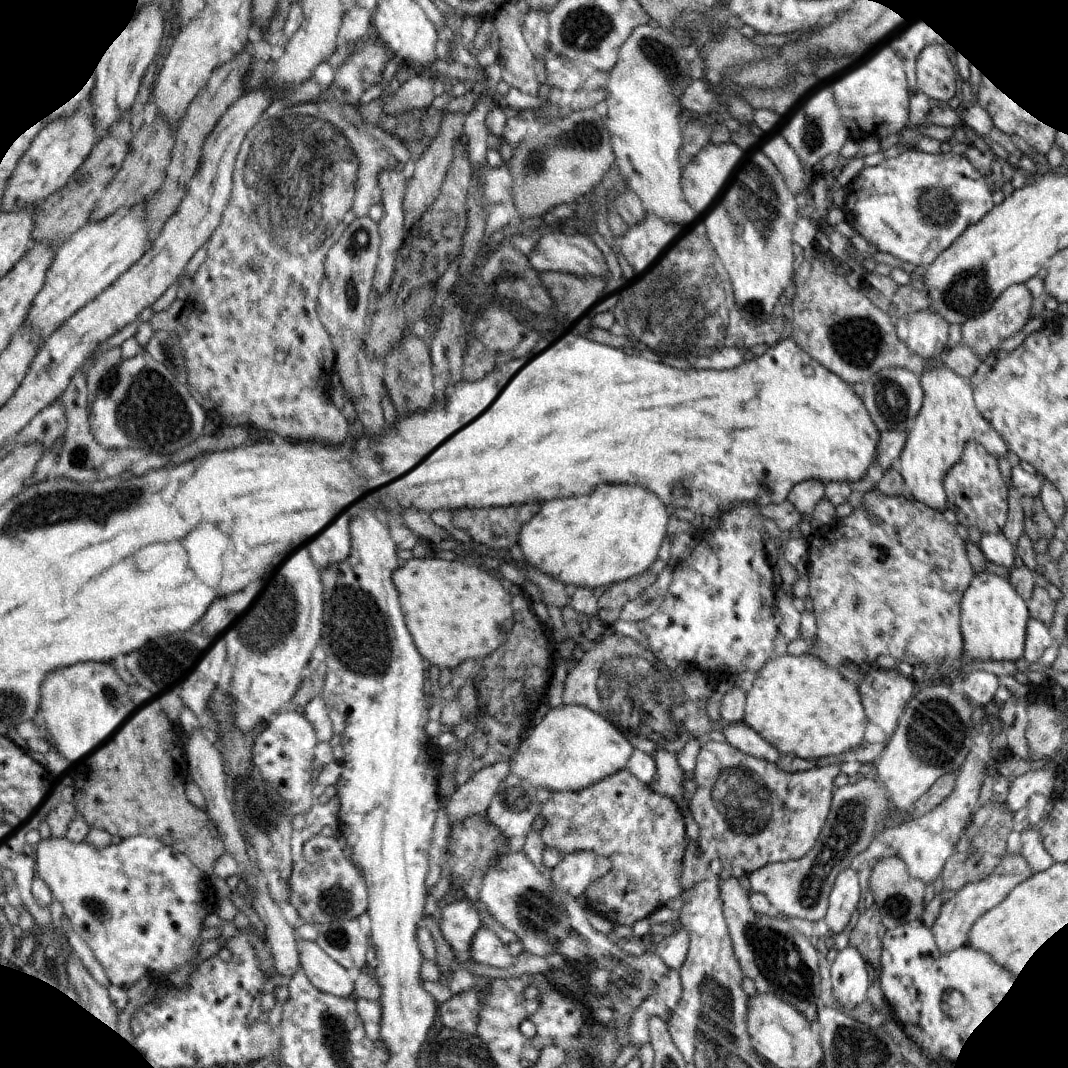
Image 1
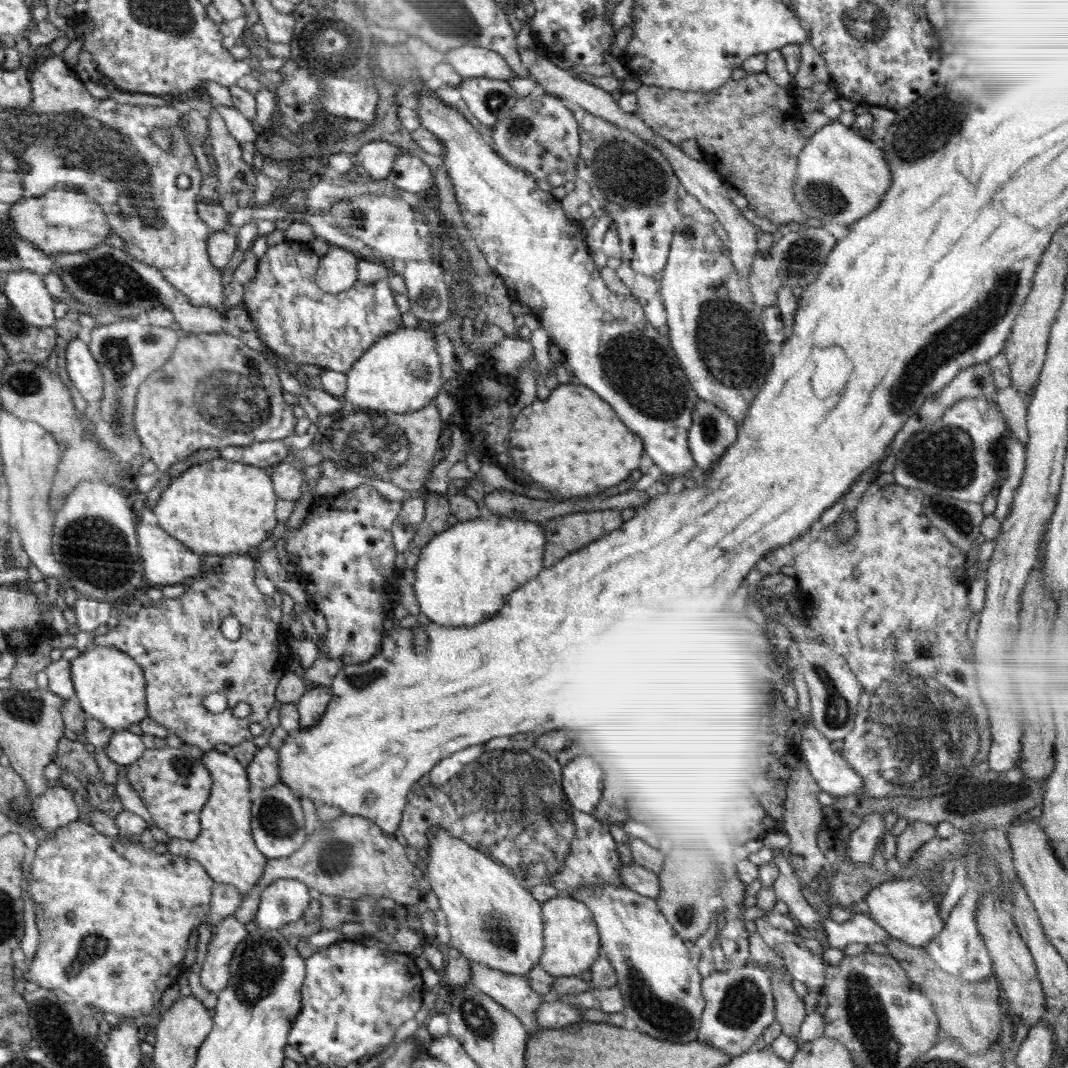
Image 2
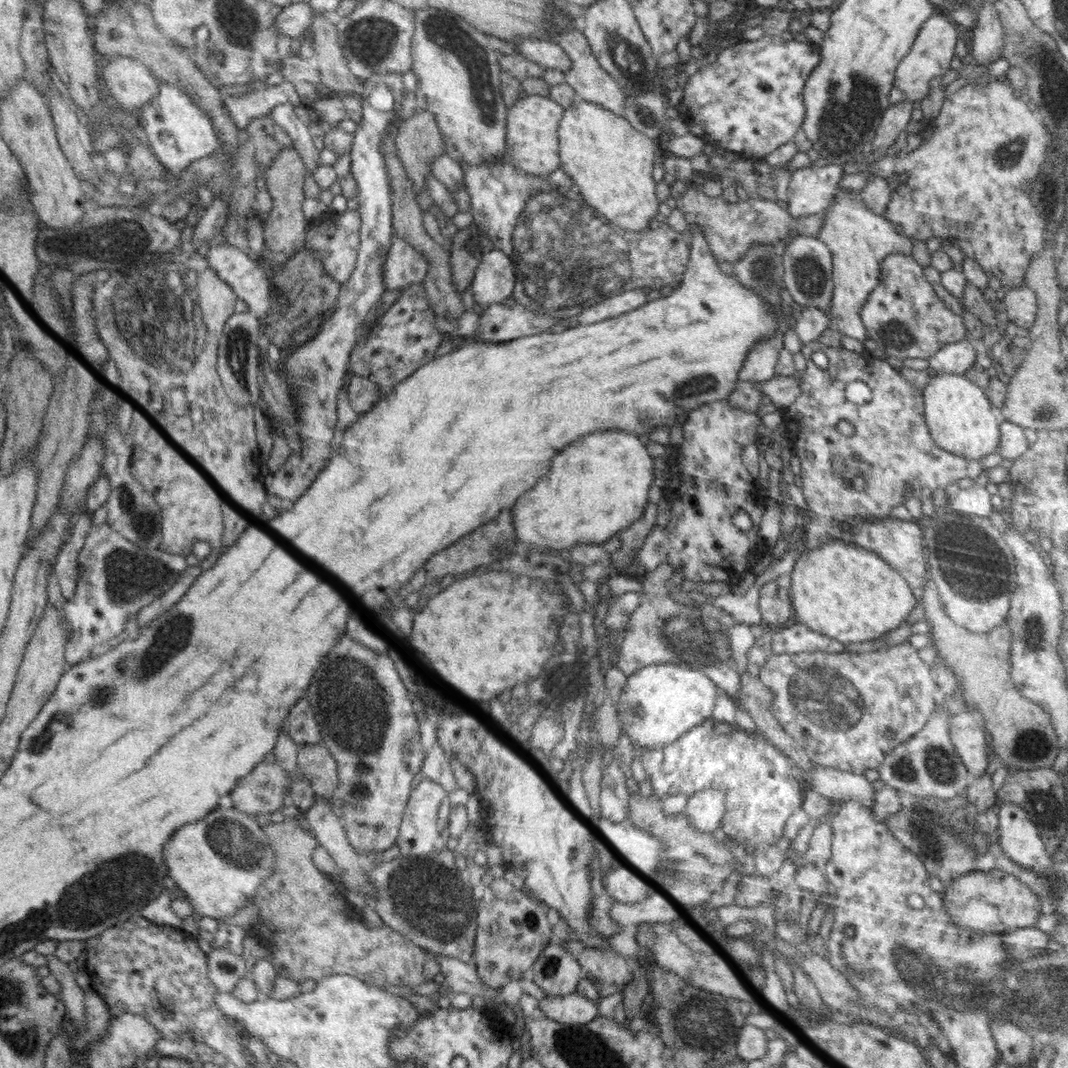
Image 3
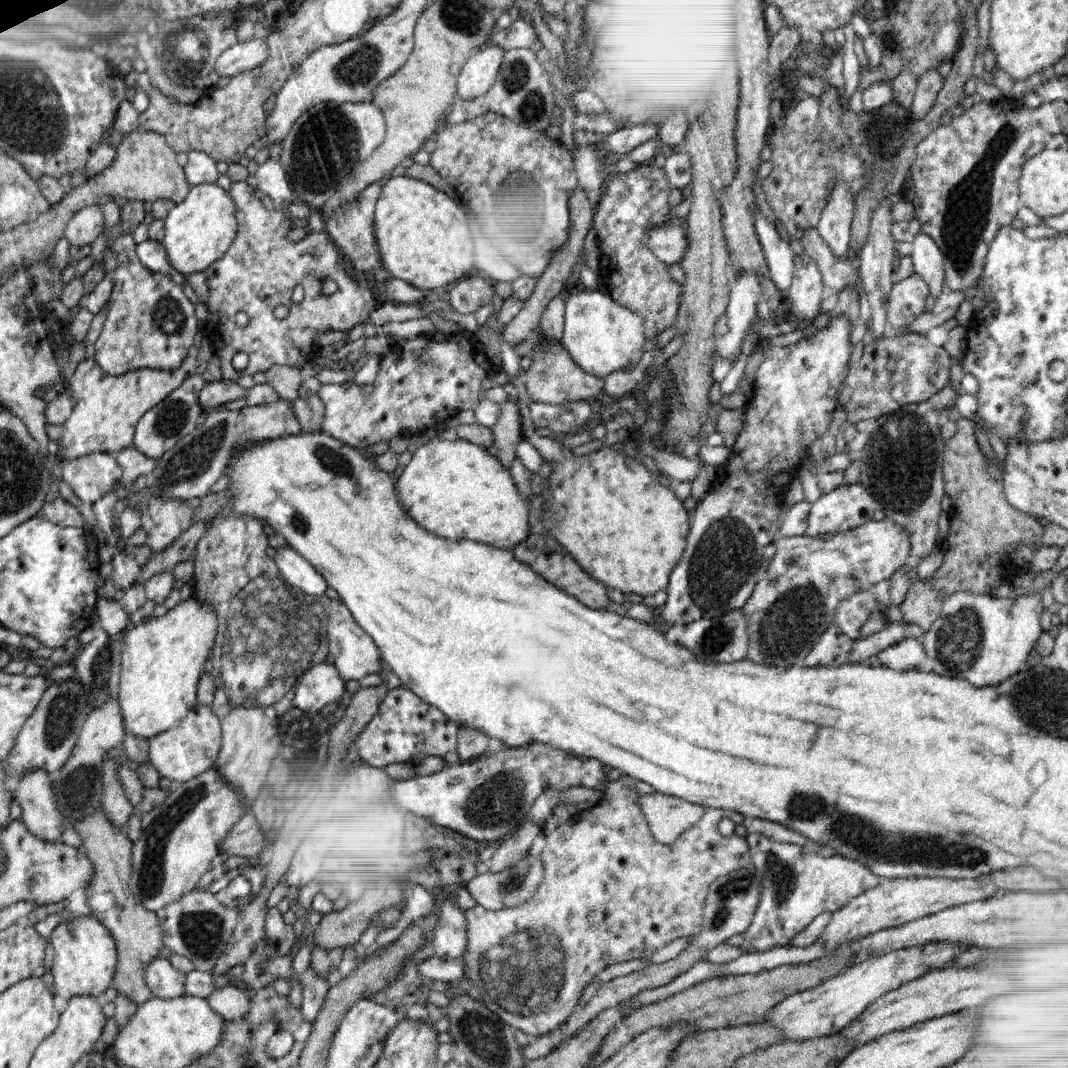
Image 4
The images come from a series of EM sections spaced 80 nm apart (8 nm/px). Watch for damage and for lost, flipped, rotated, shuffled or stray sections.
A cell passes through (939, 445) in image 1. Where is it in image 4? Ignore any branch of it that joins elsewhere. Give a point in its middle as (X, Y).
(106, 410)

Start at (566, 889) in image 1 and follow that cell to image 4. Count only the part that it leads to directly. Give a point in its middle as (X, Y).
(669, 244)

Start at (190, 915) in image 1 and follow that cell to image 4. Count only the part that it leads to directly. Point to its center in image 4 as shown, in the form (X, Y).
(1062, 481)

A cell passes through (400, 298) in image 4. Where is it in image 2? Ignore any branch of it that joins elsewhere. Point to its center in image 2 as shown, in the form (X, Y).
(179, 643)

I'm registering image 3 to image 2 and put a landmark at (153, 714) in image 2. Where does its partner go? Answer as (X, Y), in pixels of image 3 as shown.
(919, 391)

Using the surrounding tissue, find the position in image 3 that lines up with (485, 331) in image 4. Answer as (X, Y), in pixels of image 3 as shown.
(733, 592)

